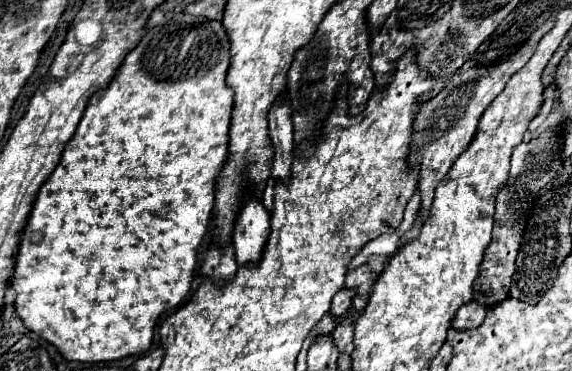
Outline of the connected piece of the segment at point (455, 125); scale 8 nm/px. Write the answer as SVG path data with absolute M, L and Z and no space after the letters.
M551 17L547 23L543 23L527 41L525 45L519 47L517 53L509 55L507 59L491 65L491 67L481 67L481 65L473 65L457 75L453 75L445 87L441 89L441 93L437 97L433 97L431 101L427 101L419 111L417 117L413 121L413 137L411 137L411 145L409 145L409 167L419 167L419 193L421 193L421 209L417 211L417 219L413 221L413 227L403 235L403 239L399 241L397 249L401 249L403 245L407 245L409 241L419 237L419 231L423 227L423 223L429 217L429 209L433 203L433 193L435 187L439 185L439 179L443 179L447 175L447 171L451 169L451 165L455 163L455 159L469 147L469 143L473 141L475 133L477 133L477 125L481 115L485 113L485 109L493 103L493 99L505 89L505 85L509 83L509 79L531 59L539 39L549 33L555 25L555 19Z

